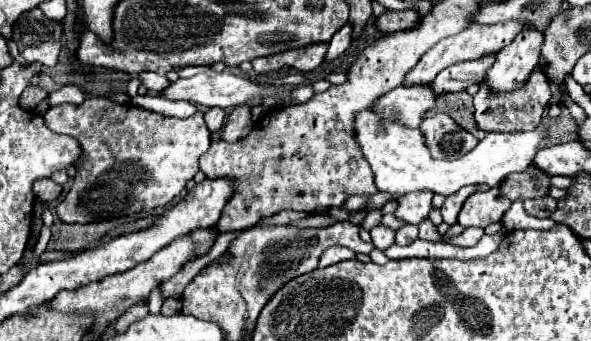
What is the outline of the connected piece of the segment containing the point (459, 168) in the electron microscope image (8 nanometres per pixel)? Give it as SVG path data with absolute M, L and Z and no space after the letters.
M368 108L356 112L354 122L356 144L360 146L364 158L368 160L374 172L376 188L388 194L410 194L416 190L428 190L432 194L450 196L466 184L488 184L490 188L500 186L508 174L524 172L528 168L538 150L540 140L544 138L544 130L546 126L540 124L532 132L490 132L484 140L478 142L478 146L468 156L462 156L452 162L436 162L430 156L430 150L420 128L408 128L396 122L382 122L382 118Z

